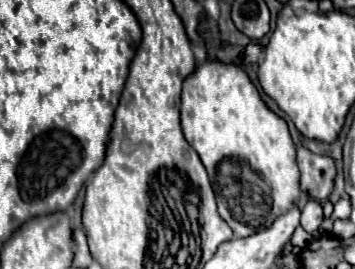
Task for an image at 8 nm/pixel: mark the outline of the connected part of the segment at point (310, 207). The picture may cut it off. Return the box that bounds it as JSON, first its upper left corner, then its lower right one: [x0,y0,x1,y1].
[302,201,324,233]

